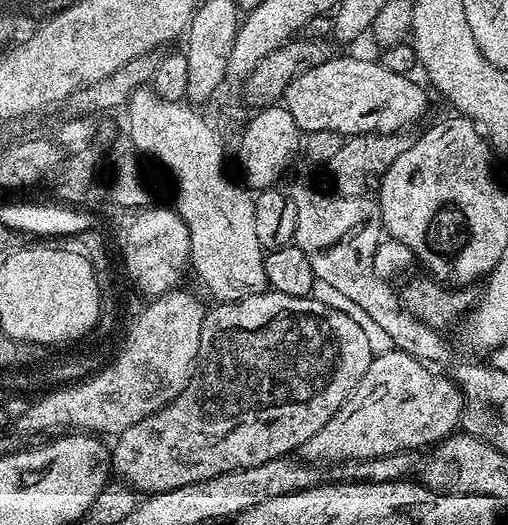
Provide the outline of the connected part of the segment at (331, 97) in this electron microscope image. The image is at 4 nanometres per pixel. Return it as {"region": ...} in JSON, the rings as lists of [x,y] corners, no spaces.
{"region":[[[334,56],[315,68],[296,76],[285,93],[287,110],[297,120],[303,132],[337,132],[344,136],[352,134],[397,134],[406,131],[406,126],[419,122],[427,110],[427,94],[414,82],[414,77],[389,72],[382,61],[370,62],[367,58],[340,58]]]}

